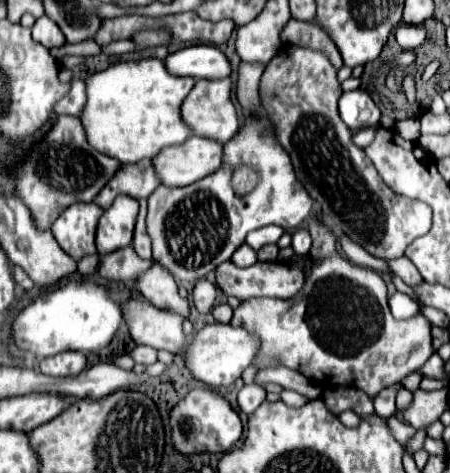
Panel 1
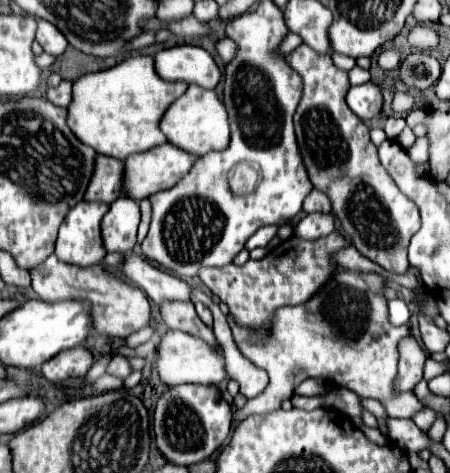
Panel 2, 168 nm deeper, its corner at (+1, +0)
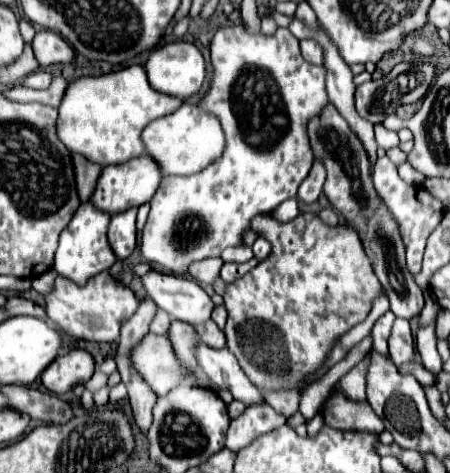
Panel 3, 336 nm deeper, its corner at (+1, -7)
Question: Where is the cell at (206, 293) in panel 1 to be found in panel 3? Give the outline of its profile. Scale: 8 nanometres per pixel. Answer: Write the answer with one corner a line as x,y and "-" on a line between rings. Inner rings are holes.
210,319
206,323
196,325
196,331
200,335
202,343
208,343
208,347
216,347
216,349
224,349
226,347
226,337
224,331

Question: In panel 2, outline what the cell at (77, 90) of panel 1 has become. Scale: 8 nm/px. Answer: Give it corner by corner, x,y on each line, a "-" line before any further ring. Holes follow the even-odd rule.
62,80
62,84
58,88
50,88
46,92
46,98
56,104
56,106
62,106
66,108
70,102
72,102
72,82
68,80

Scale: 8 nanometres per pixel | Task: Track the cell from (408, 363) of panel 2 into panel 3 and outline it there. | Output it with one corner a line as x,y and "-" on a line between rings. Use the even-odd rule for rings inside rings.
396,319
392,325
392,335
388,337
388,347
394,365
414,359
414,335
408,319

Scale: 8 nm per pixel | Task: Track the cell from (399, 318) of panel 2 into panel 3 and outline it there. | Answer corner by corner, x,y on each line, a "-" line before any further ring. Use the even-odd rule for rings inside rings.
386,311
372,327
372,337
374,337
374,347
376,351
380,351
380,355
388,355
388,337
390,337
390,329
394,323
396,315
392,315
392,311

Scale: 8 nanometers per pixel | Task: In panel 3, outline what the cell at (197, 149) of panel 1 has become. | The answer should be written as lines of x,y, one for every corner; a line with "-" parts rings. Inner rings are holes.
140,155
126,163
104,167
104,171
100,173
100,179
96,183
96,191
92,193
90,203
94,207
100,207
100,211
108,211
108,215
126,211
128,207
140,207
142,203
148,203
152,199
160,181
162,181
162,175
160,175
160,169
154,163
154,159
148,155

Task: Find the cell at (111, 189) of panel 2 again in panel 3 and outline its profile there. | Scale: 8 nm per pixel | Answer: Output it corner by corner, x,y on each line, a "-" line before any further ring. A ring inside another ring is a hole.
72,155
72,163
76,167
76,191
80,195
80,201
86,203
90,199
90,195
94,193
94,187
96,187
102,167
88,161
82,155

